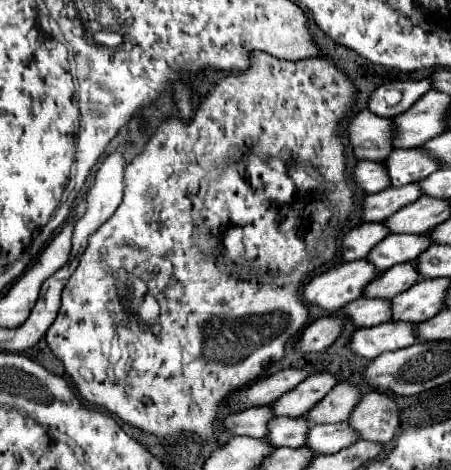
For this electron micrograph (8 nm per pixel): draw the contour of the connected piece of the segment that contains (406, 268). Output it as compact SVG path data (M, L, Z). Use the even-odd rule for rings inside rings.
M400 263L388 271L384 271L380 277L376 277L366 289L364 297L382 297L392 299L400 291L406 291L414 283L418 283L420 275L416 275L416 269L412 263Z

